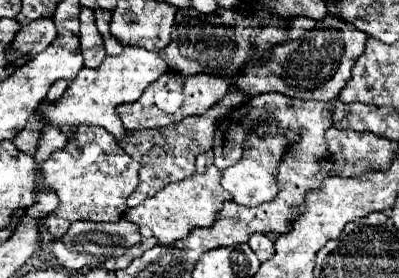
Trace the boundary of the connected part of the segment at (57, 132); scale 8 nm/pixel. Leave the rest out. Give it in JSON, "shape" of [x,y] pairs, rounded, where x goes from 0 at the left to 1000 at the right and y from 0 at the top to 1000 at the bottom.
{"shape":[[[110,453],[100,482],[105,489],[95,504],[95,540],[90,540],[90,583],[95,590],[105,590],[125,561],[125,547],[135,547],[140,532],[160,532],[160,518],[170,504],[165,475],[150,460],[115,460]]]}

